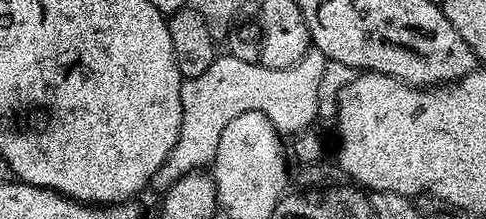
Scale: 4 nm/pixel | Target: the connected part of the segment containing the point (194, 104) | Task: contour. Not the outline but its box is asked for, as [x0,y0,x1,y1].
[155,49,327,189]

